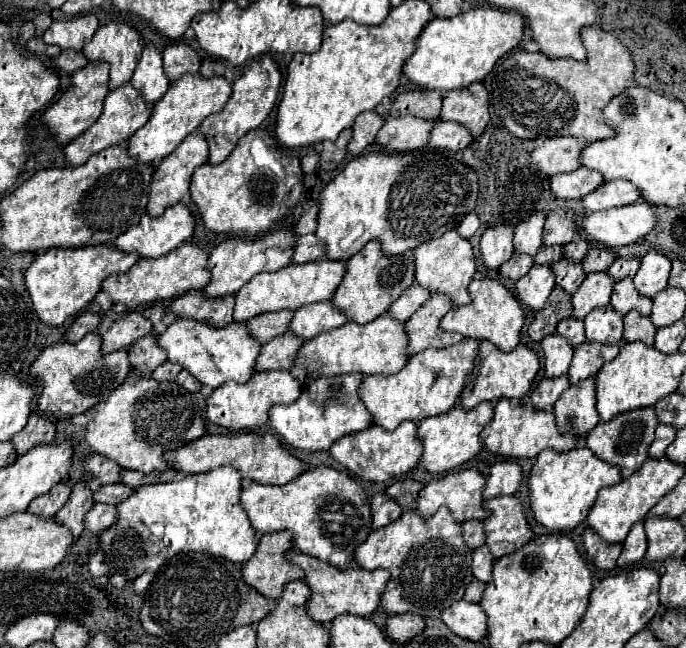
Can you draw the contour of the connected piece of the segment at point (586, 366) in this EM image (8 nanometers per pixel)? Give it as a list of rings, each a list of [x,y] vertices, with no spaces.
[[[623,341],[617,345],[601,345],[601,343],[581,343],[581,347],[575,347],[573,351],[573,363],[569,365],[569,383],[581,383],[583,379],[595,377],[603,363],[617,357]]]

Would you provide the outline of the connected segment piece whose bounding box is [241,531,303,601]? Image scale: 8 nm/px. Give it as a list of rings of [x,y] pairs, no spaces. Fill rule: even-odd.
[[[275,531],[263,535],[257,543],[253,559],[241,565],[241,575],[245,583],[255,587],[271,601],[281,595],[285,583],[303,579],[301,567],[297,567],[295,571],[295,565],[283,557],[283,553],[291,549],[289,537],[289,531]]]

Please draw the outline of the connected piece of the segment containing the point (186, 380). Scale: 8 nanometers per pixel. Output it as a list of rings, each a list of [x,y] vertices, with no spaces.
[[[185,369],[179,373],[177,383],[179,383],[181,387],[185,387],[189,393],[197,393],[197,391],[201,389],[201,383],[199,383],[193,375],[189,375],[189,371],[185,371]]]

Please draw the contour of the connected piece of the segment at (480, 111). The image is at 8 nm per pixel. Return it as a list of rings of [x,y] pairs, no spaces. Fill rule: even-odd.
[[[473,83],[471,87],[449,91],[443,97],[439,119],[465,125],[473,139],[477,139],[489,123],[489,101],[483,83]]]

